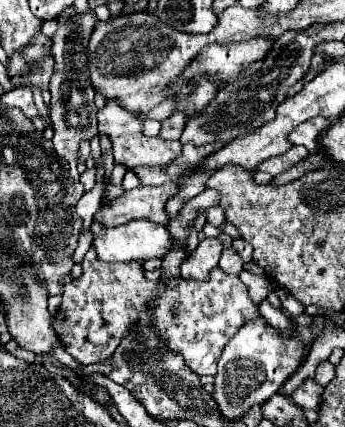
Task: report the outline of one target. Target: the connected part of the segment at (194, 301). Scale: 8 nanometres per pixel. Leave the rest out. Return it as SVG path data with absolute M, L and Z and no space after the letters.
M89 250L83 260L81 278L63 286L63 302L55 316L55 330L75 360L81 364L95 364L111 358L127 330L141 320L153 324L161 340L173 352L183 354L187 366L195 374L213 376L221 350L227 346L229 338L257 314L259 310L251 302L247 286L221 268L211 272L209 282L177 278L161 286L143 276L141 264L101 262L95 252Z

